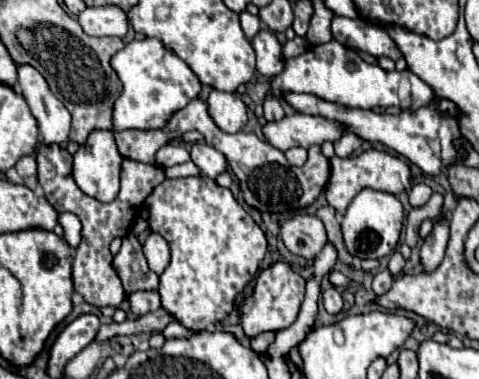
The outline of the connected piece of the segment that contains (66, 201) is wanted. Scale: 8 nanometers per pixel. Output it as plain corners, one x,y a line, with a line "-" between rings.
38,142
36,150
36,160
38,160
38,182
44,190
46,200
50,206
58,212
72,212
80,218
82,222
82,240
76,248
74,262
72,262
72,280
74,280
74,290
92,306
104,308
104,306
120,306
120,302
126,298
122,290
122,282
118,274
112,268
112,254
110,254
110,242
116,236
126,236
136,222
142,204
146,196
166,178
164,172
158,166
150,164
140,164
132,160
124,160
122,164
122,186
118,200
110,204
102,204
90,196
86,196
74,182
72,178
72,156
66,148
60,148
56,144
44,144

